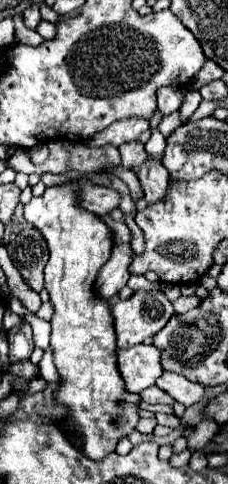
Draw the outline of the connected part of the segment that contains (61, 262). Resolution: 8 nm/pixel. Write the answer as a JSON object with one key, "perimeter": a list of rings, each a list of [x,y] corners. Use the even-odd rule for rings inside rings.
{"perimeter":[[[84,182],[48,188],[42,196],[24,204],[24,218],[48,242],[50,260],[46,264],[46,290],[54,304],[50,346],[54,350],[54,364],[62,376],[56,400],[66,404],[68,418],[80,426],[84,434],[84,450],[90,460],[102,460],[114,452],[118,438],[128,436],[138,418],[138,394],[128,394],[116,370],[116,336],[108,302],[94,298],[92,282],[100,266],[112,252],[112,232],[98,220],[96,214],[76,206],[76,190]],[[118,420],[118,422],[114,422]]]}

